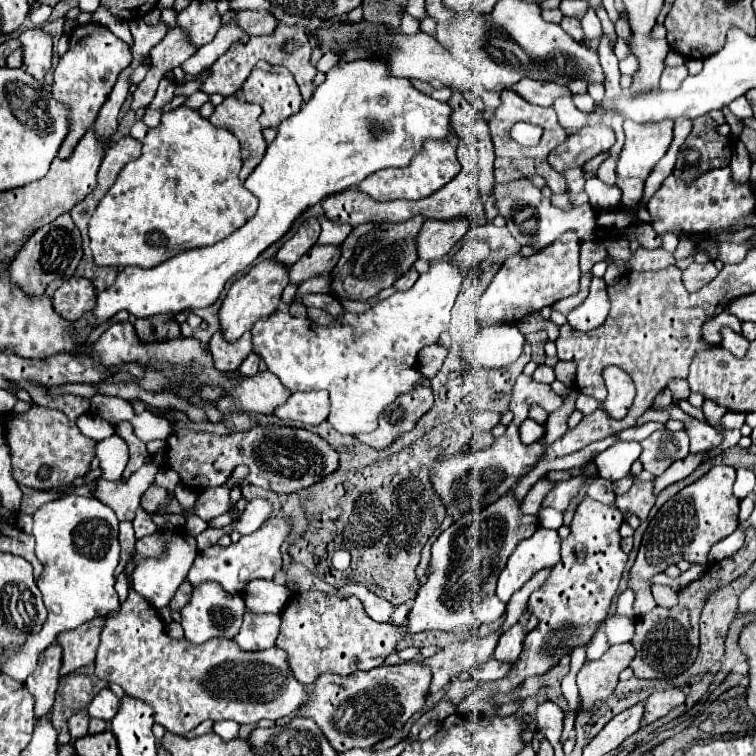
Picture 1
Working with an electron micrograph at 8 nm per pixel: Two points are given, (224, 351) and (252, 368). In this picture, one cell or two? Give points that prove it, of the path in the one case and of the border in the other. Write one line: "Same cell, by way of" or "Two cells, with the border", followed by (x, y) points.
Two cells, with the border (236, 375), (238, 368), (242, 365), (242, 362), (252, 353)

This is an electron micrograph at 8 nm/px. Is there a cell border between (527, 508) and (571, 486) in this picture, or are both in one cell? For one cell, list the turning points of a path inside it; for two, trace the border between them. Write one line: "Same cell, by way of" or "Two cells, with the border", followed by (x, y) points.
Two cells, with the border (541, 507), (542, 502), (546, 497), (546, 494), (548, 494), (548, 492), (551, 490), (552, 482)

